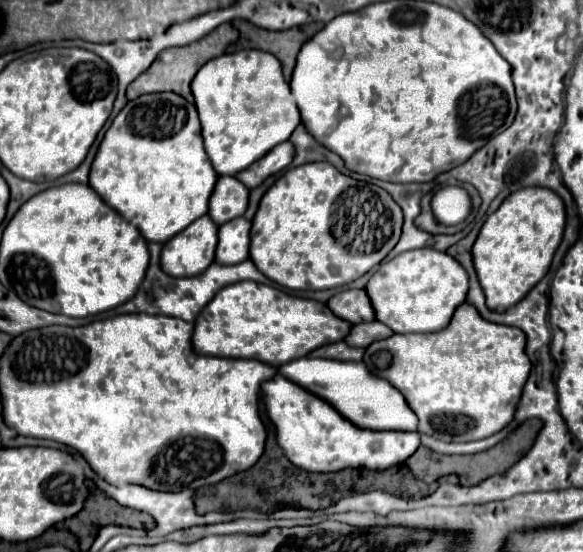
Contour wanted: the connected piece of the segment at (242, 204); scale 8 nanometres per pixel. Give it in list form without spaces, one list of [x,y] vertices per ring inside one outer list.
[[[223,175],[217,179],[217,185],[209,199],[209,217],[223,225],[235,217],[241,217],[247,209],[249,189],[235,177]]]

